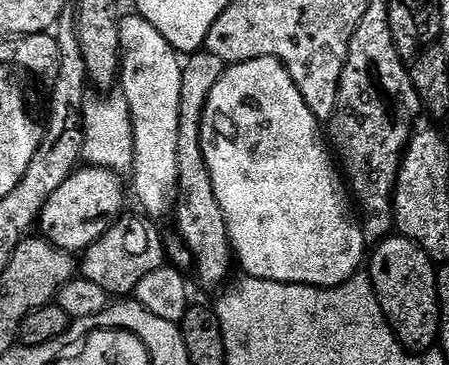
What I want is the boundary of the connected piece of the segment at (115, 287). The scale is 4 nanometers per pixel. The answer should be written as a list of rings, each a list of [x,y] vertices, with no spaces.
[[[123,215],[122,219],[96,242],[92,242],[92,246],[80,256],[81,275],[96,282],[96,286],[100,286],[114,298],[129,297],[136,290],[136,286],[140,286],[140,278],[145,278],[152,274],[152,270],[167,263],[166,248],[162,245],[161,234],[158,233],[159,225],[141,215],[130,215]]]

